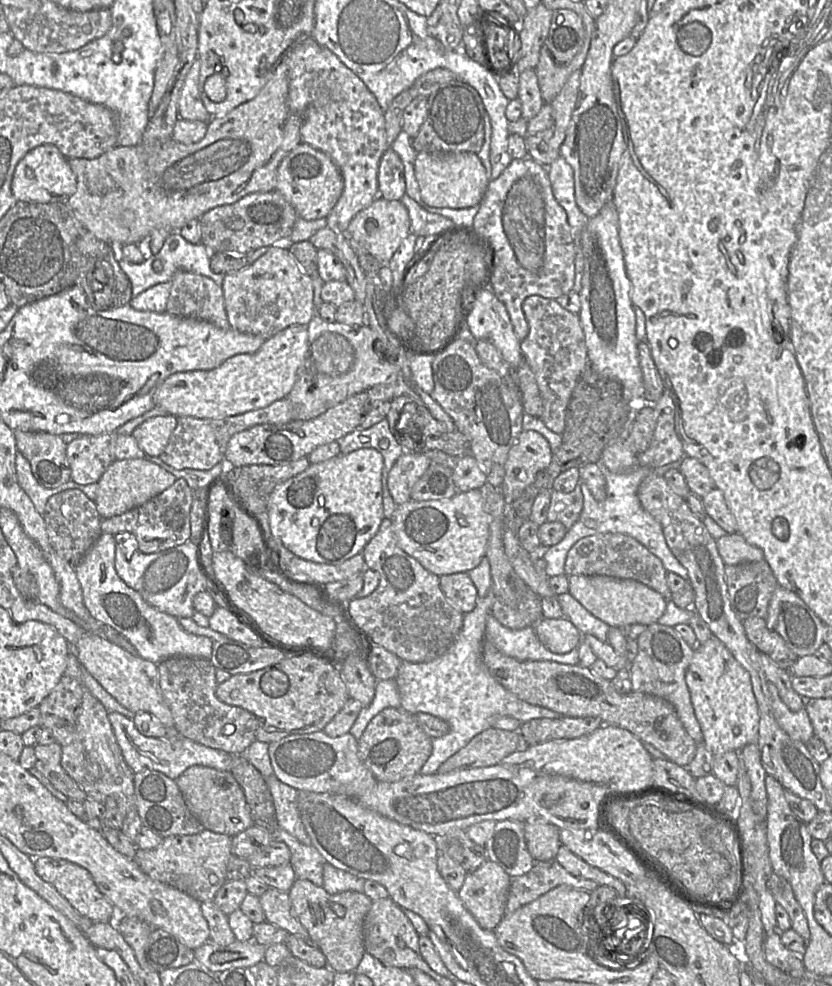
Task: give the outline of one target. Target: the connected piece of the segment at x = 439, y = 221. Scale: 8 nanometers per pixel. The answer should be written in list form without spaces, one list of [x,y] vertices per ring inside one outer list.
[[[406,193],[403,194],[400,201],[407,208],[410,230],[416,236],[433,236],[455,225],[449,218],[426,211]]]

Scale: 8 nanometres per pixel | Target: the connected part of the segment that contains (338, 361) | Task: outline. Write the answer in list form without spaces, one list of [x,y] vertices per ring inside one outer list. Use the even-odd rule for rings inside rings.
[[[316,315],[308,324],[308,349],[298,369],[297,380],[286,398],[294,404],[294,420],[310,420],[355,394],[375,385],[396,381],[397,368],[376,350],[374,333],[368,326],[350,327],[338,322],[327,323]]]

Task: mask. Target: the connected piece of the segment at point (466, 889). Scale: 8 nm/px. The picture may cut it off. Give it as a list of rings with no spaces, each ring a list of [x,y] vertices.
[[[490,860],[467,873],[457,894],[481,928],[494,931],[505,916],[510,882],[511,877]]]

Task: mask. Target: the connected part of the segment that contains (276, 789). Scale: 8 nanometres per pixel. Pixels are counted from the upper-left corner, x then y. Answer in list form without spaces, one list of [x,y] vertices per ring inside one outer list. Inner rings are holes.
[[[276,775],[266,778],[270,789],[278,827],[284,829],[305,845],[312,845],[298,810],[298,790],[281,782]]]

